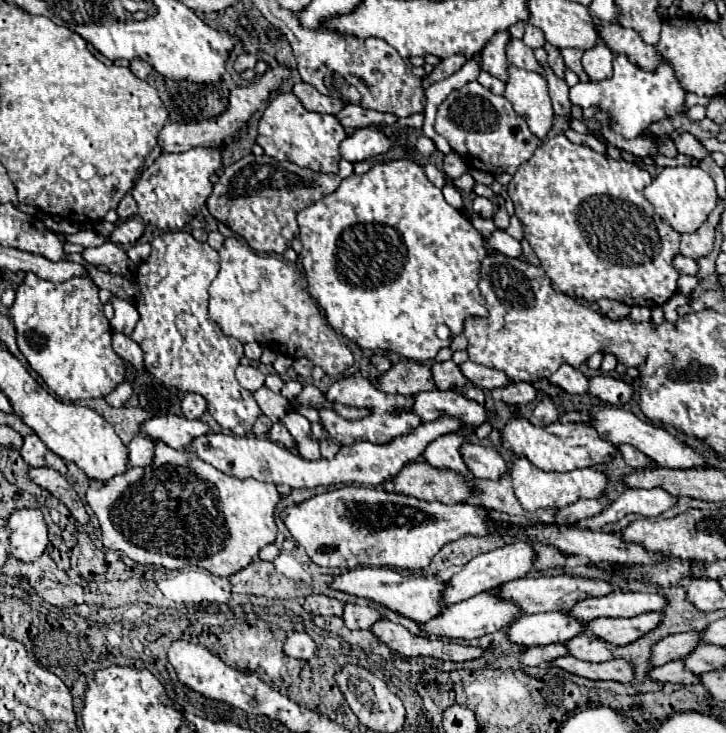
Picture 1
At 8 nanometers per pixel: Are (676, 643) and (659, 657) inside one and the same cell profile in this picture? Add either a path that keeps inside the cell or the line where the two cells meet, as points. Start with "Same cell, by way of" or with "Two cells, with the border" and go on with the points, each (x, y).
Same cell, by way of (667, 649)

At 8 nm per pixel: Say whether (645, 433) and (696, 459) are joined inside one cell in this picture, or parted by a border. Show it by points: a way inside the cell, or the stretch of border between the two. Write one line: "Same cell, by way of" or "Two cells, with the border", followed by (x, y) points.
Same cell, by way of (669, 453)

